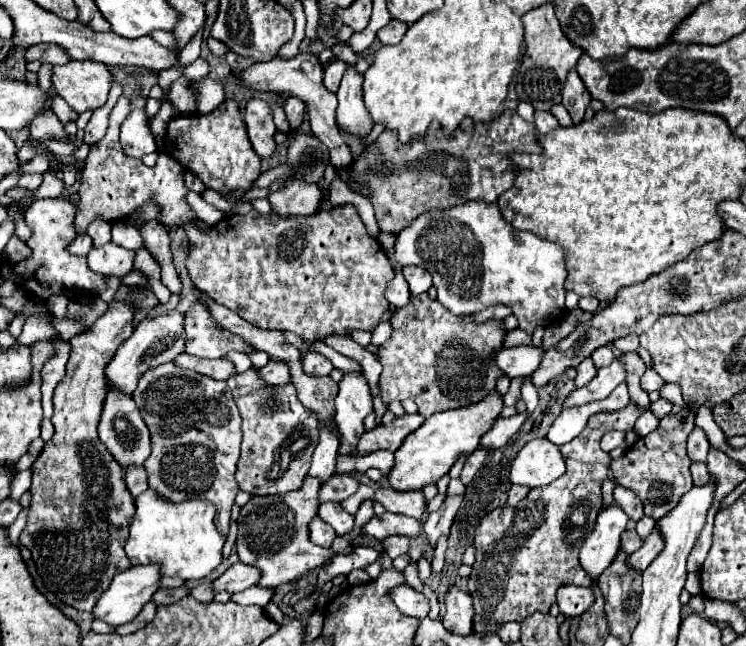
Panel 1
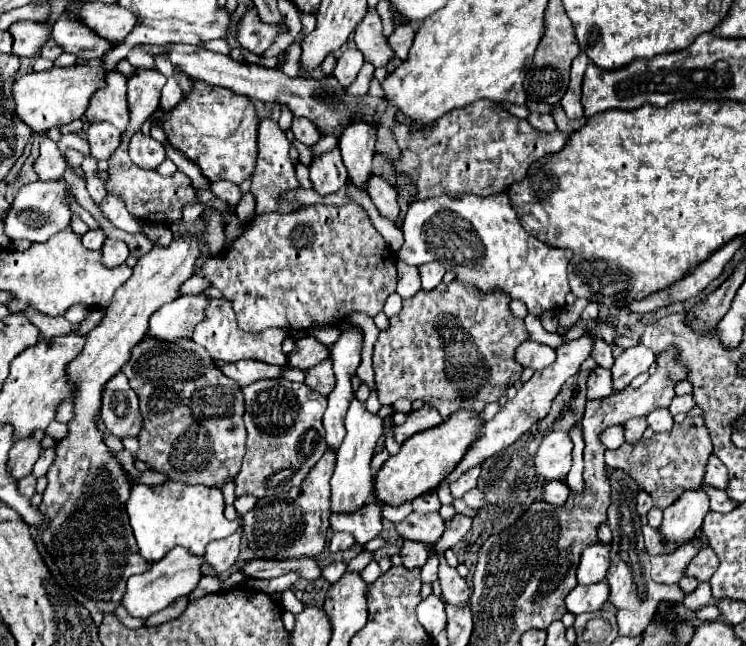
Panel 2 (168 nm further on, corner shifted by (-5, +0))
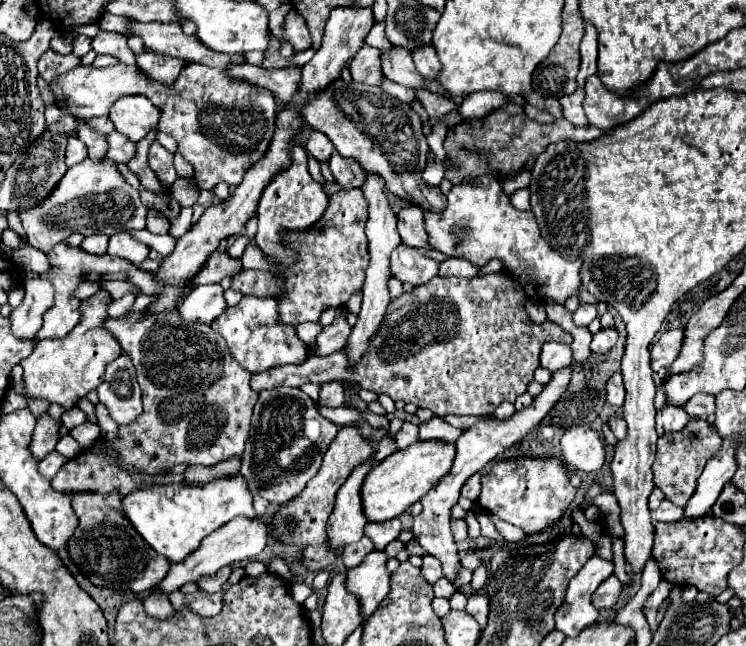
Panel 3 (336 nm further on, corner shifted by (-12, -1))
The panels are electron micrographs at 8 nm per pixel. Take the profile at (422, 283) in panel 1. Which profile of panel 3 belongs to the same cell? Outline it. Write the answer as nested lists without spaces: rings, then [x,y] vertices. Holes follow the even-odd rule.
[[[448,258],[440,264],[438,276],[440,278],[450,278],[450,276],[458,276],[458,278],[472,278],[478,274],[478,268],[468,264],[468,260],[460,260],[460,258]]]

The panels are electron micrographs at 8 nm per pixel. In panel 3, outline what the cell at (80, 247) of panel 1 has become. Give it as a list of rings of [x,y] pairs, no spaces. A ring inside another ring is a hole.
[[[92,234],[88,238],[84,238],[84,242],[80,244],[80,248],[84,248],[90,254],[104,254],[108,248],[108,236],[104,234]]]

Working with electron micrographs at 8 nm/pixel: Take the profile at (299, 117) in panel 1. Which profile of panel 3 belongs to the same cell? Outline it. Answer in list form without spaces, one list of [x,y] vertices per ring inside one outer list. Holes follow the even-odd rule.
[[[310,130],[310,136],[308,136],[308,144],[306,144],[306,150],[316,158],[316,160],[328,160],[328,156],[332,154],[334,146],[332,142],[322,134],[322,132],[316,132],[316,130]]]

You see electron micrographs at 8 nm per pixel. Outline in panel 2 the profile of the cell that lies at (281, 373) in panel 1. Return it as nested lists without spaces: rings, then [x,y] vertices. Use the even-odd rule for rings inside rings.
[[[311,335],[297,339],[295,351],[289,353],[289,365],[295,369],[301,369],[301,371],[315,367],[323,359],[329,359],[329,347]]]

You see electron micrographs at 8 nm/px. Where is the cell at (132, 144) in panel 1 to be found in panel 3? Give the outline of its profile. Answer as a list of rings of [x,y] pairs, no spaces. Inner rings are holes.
[[[154,142],[154,144],[150,146],[148,166],[156,172],[156,176],[158,176],[164,184],[172,186],[172,182],[176,180],[176,170],[174,170],[174,164],[172,164],[172,154],[170,154],[164,146],[160,146],[158,142]]]

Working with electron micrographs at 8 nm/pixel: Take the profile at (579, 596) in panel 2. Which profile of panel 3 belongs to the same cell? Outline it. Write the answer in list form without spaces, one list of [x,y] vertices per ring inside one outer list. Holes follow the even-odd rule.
[[[610,576],[610,578],[604,580],[604,582],[596,588],[596,592],[592,594],[592,606],[596,606],[598,610],[600,610],[600,608],[610,608],[610,606],[616,604],[620,592],[622,592],[620,580],[618,580],[616,576]]]

